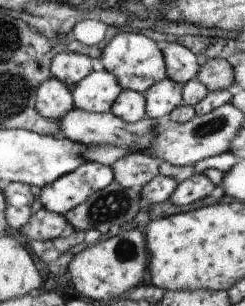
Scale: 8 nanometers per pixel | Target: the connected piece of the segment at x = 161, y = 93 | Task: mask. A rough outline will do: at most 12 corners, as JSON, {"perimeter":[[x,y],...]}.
{"perimeter":[[168,78],[143,92],[145,116],[159,119],[181,104]]}

